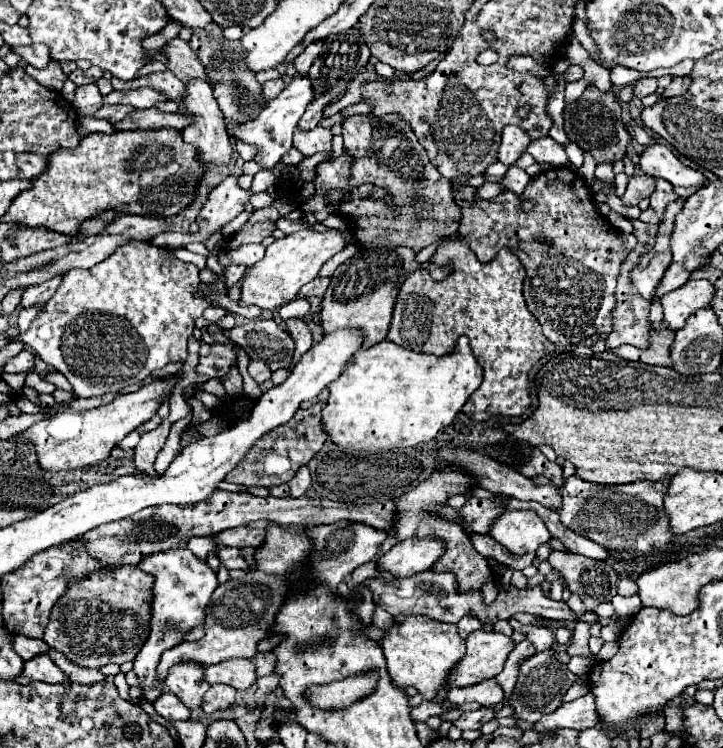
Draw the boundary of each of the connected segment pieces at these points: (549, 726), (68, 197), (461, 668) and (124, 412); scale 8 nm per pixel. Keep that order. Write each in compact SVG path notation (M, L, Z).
M588 692L586 696L582 696L578 700L564 702L562 706L558 706L552 714L542 718L542 722L538 722L532 728L540 730L540 732L560 730L560 728L586 730L586 728L594 728L596 724L598 724L598 718L594 714L594 696Z
M114 132L114 134L88 134L74 150L56 150L48 158L44 174L30 182L28 190L22 190L10 204L10 210L2 216L2 222L14 222L30 228L48 228L60 234L74 234L78 224L96 216L102 210L122 210L132 214L154 214L170 218L192 202L198 182L202 180L204 166L194 158L194 148L186 146L180 132Z
M476 630L466 638L466 654L450 670L446 684L454 686L472 686L482 680L494 678L502 672L506 656L512 652L512 638L498 632Z
M158 380L150 386L140 388L138 392L118 396L110 404L98 406L94 410L86 410L86 412L76 412L70 408L62 410L42 422L30 426L28 430L20 432L16 438L34 446L38 464L42 466L42 470L48 470L48 472L98 464L100 460L106 460L110 456L110 450L126 434L130 434L136 426L144 424L146 420L150 420L156 414L156 410L160 408L162 396L172 390L174 382L176 380Z

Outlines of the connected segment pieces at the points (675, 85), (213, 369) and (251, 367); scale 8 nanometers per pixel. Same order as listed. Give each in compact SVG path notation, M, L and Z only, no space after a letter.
M674 76L672 82L664 90L664 96L678 96L678 94L686 92L690 88L690 84L692 84L690 76Z
M232 342L202 344L200 362L196 366L196 372L210 376L210 378L222 378L222 374L226 374L228 366L234 362L236 362L236 352L232 348Z
M250 360L250 364L248 364L248 372L250 372L250 376L252 376L258 384L270 380L270 374L272 374L270 368L266 366L266 362L262 362L262 360Z

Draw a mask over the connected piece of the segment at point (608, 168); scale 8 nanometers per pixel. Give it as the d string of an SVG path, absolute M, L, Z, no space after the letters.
M607 162L596 165L594 175L598 179L606 180L606 182L614 182L613 164Z

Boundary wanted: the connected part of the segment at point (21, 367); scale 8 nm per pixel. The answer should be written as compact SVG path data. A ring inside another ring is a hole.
M22 350L6 364L6 372L28 372L32 366L34 366L34 354L28 350Z

